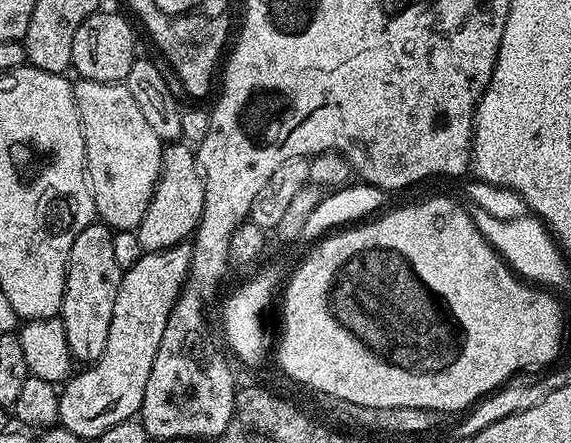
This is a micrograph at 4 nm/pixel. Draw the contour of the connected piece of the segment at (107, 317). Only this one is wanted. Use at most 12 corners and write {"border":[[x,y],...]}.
{"border":[[93,220],[69,248],[61,317],[76,363],[105,352],[124,271]]}

